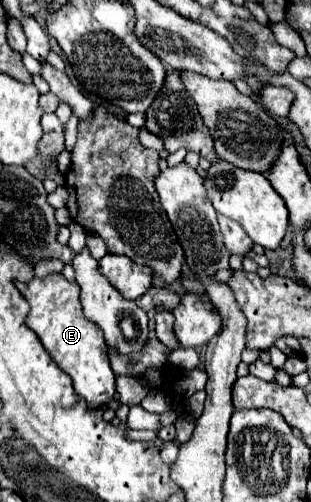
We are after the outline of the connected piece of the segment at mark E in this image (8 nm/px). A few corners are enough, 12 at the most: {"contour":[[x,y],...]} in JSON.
{"contour":[[62,274],[16,288],[36,332],[74,390],[96,408],[116,378],[80,286]]}

